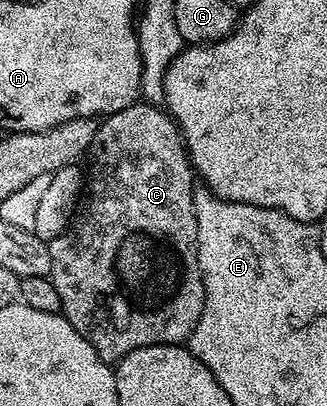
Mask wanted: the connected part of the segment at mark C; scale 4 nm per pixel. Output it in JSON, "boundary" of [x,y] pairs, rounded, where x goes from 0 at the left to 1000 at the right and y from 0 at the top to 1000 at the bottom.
{"boundary":[[[422,251],[376,271],[346,276],[300,303],[297,328],[266,377],[266,394],[275,394],[284,406],[275,409],[272,424],[266,414],[269,473],[257,485],[254,510],[202,571],[180,576],[180,586],[147,594],[156,626],[156,660],[147,682],[162,692],[168,714],[180,724],[183,776],[196,778],[205,793],[217,793],[217,803],[229,803],[229,813],[242,813],[242,823],[254,823],[254,833],[266,833],[266,842],[278,842],[278,852],[303,872],[303,882],[315,882],[324,892],[364,889],[388,872],[401,872],[401,862],[425,862],[437,852],[563,850],[621,773],[627,707],[602,633],[602,549],[596,547],[596,498],[590,495],[596,426],[590,406],[578,399],[578,379],[566,372],[566,350],[554,340],[554,318],[544,315],[541,298],[517,283],[514,273],[453,251]]]}

